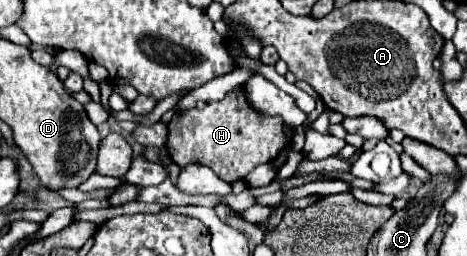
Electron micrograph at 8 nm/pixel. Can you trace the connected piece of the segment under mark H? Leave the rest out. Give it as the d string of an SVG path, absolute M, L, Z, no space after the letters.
M242 86L228 92L222 100L206 102L202 110L182 110L168 122L166 152L180 168L188 164L210 166L226 182L242 180L252 168L272 162L292 144L294 128L288 128L280 116L266 116L254 110Z

